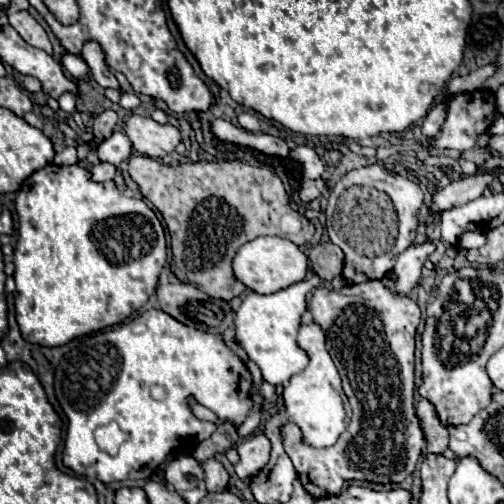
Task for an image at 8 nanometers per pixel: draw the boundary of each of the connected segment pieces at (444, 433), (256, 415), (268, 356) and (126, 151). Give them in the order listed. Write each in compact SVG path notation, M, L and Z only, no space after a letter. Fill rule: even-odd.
M420 400L416 406L416 416L424 430L426 450L430 454L442 454L448 448L448 430L438 422L434 406L428 400Z
M254 396L254 402L256 402L256 408L252 410L252 414L248 416L248 420L238 428L238 434L240 434L240 438L244 440L244 438L248 438L248 436L252 436L258 428L260 428L260 424L262 424L262 410L260 410L260 402L262 402L262 398L260 396Z
M316 274L309 280L302 280L298 284L292 284L284 290L278 290L274 294L258 294L258 292L248 292L244 298L242 306L236 312L236 338L240 346L246 350L248 358L252 358L260 370L266 382L274 386L286 386L290 376L302 372L310 358L302 348L298 348L298 328L300 328L300 318L306 310L306 294L310 290L318 287L324 280L318 278Z
M110 136L98 144L96 154L102 162L110 162L118 166L120 162L130 158L130 150L132 150L132 144L126 136Z

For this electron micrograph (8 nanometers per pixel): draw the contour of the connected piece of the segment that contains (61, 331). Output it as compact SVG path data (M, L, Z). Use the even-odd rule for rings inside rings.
M50 164L42 170L34 172L28 180L24 180L24 184L16 196L16 212L18 212L18 244L14 250L14 266L16 266L16 270L14 270L14 280L16 280L14 306L16 306L16 320L18 320L18 326L20 326L24 340L28 340L32 344L40 344L40 346L68 344L74 338L80 338L90 332L98 332L108 326L124 322L130 314L134 314L138 308L142 308L144 302L154 294L156 284L158 284L158 276L160 276L162 266L166 264L166 256L168 256L164 228L162 228L160 220L156 218L156 214L152 212L152 208L144 200L124 196L116 188L114 180L94 182L94 180L90 180L90 172L80 164L74 164L74 166Z

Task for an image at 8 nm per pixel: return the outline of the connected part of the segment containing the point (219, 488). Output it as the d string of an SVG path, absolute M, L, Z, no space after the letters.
M210 458L202 466L204 466L204 474L206 474L208 492L224 492L224 490L228 490L230 476L228 476L226 468L218 460Z

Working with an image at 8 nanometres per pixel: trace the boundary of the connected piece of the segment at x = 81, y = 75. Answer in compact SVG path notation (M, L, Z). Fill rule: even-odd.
M64 52L62 58L60 58L64 70L76 80L76 82L88 82L90 78L90 68L88 64L84 62L84 58L80 54L70 54L70 52Z

